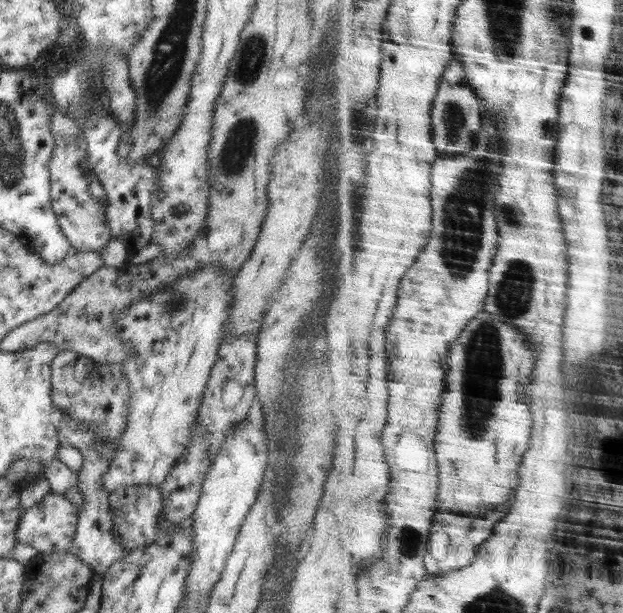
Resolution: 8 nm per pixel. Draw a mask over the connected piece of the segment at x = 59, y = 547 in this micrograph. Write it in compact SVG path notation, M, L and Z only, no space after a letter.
M47 493L39 503L29 507L17 523L16 542L25 542L35 546L41 553L67 553L73 543L79 510L64 495Z

